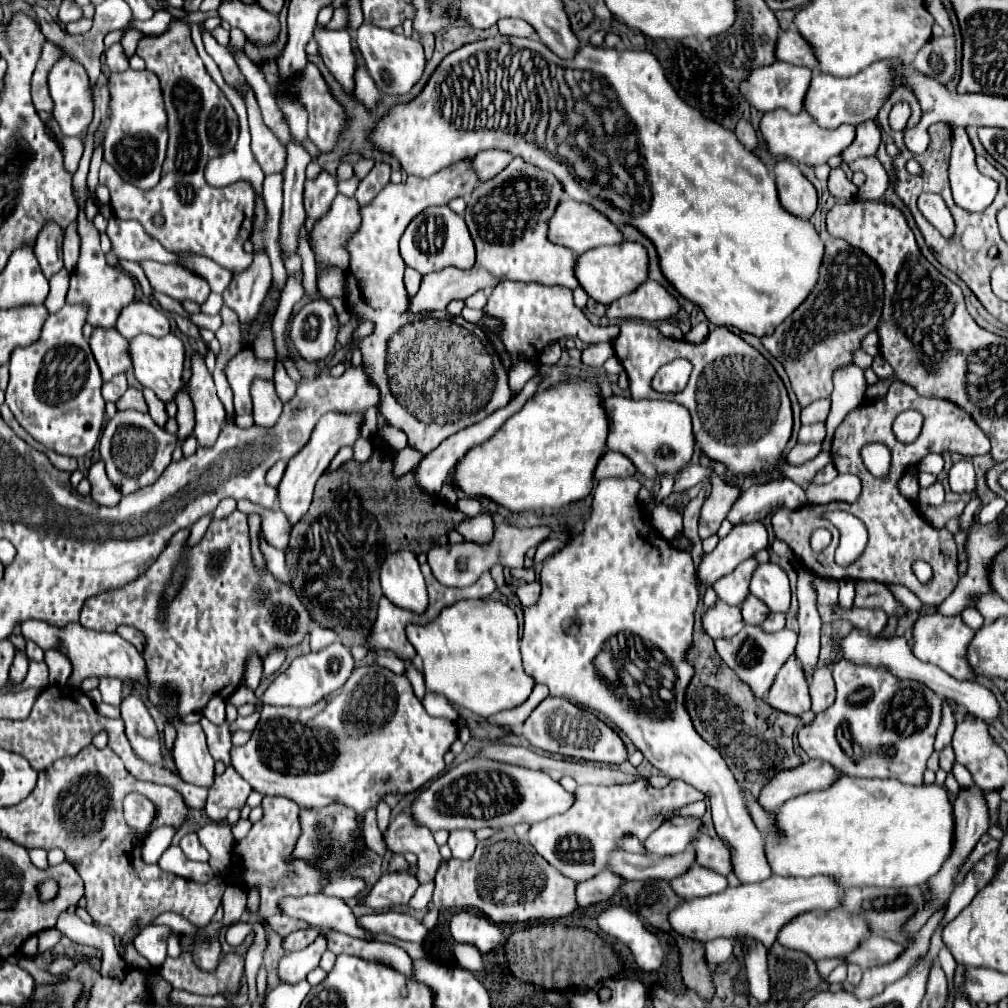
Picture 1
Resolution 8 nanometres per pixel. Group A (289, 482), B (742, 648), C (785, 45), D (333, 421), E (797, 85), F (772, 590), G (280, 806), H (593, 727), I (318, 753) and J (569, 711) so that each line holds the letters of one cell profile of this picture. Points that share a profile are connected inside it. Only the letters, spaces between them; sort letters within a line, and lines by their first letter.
A D
B
C
E
F
G
H J
I

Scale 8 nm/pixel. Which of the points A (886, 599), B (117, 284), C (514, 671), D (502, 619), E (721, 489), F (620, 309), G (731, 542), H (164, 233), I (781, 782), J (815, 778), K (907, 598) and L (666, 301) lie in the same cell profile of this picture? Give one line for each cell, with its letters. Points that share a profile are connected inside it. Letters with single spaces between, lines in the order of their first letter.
A
B
C D
E
F L
G
H
I J
K

